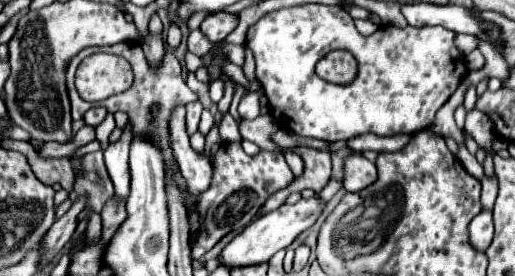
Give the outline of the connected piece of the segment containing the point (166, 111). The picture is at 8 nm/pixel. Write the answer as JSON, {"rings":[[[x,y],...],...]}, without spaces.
{"rings":[[[115,44],[115,46],[101,46],[101,52],[109,52],[109,54],[117,54],[117,56],[125,56],[125,60],[131,64],[135,80],[133,86],[121,94],[115,94],[107,100],[95,102],[107,108],[108,112],[115,113],[117,111],[127,112],[131,114],[131,122],[135,128],[135,134],[139,132],[151,132],[151,128],[159,128],[159,144],[163,144],[163,160],[165,164],[173,164],[175,160],[171,156],[171,148],[167,144],[167,116],[171,114],[171,108],[175,108],[175,104],[187,104],[191,100],[195,100],[197,96],[187,88],[187,84],[181,78],[181,64],[179,60],[171,54],[165,52],[165,56],[161,58],[159,66],[151,66],[141,50],[139,44]]]}

